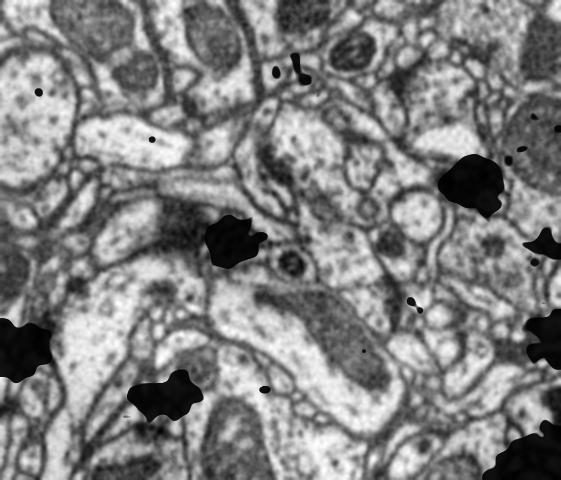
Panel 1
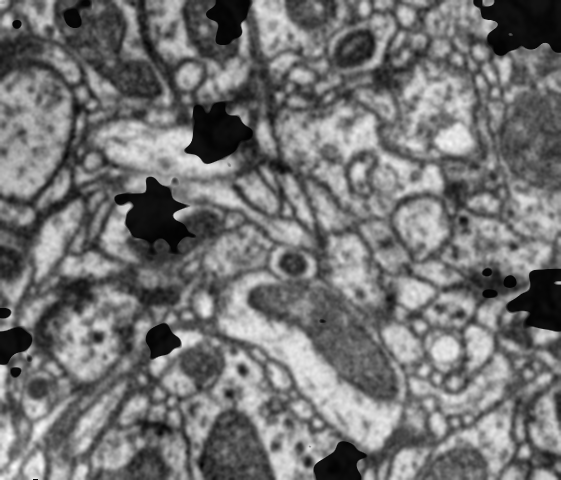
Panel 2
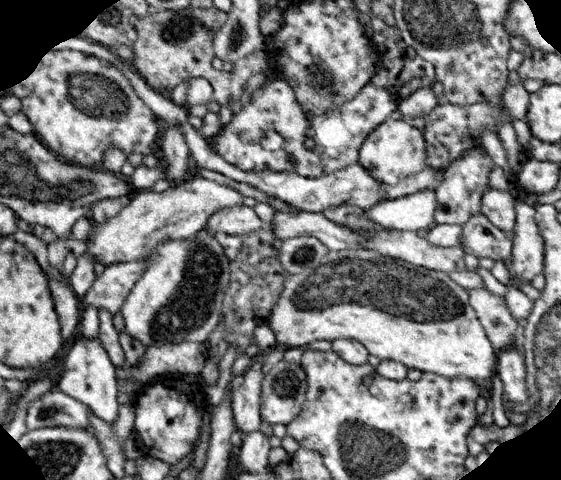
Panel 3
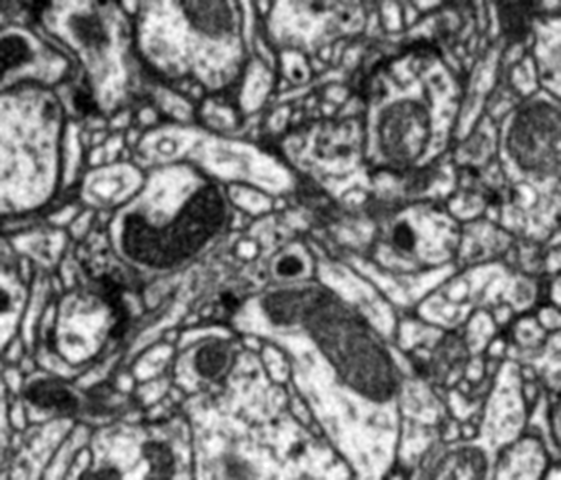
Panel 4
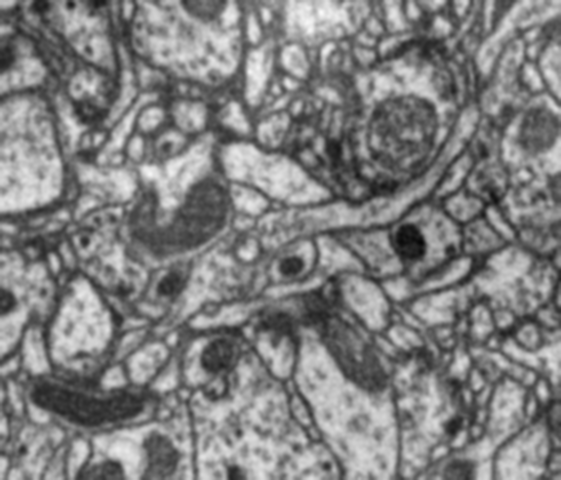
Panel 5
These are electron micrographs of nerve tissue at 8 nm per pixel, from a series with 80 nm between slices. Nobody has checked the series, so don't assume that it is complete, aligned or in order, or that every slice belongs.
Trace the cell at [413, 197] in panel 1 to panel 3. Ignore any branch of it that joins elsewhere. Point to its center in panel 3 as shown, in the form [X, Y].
[395, 149]

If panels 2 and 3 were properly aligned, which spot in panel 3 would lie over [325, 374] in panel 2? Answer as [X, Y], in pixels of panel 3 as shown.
[393, 326]

